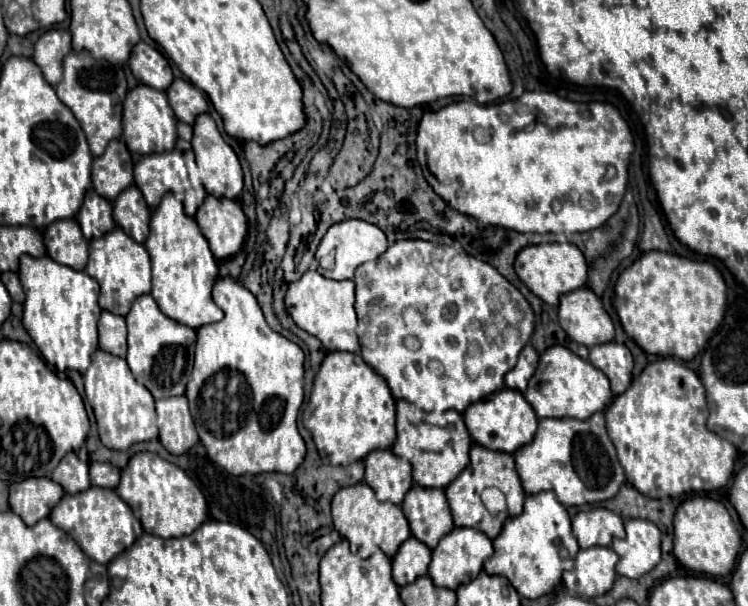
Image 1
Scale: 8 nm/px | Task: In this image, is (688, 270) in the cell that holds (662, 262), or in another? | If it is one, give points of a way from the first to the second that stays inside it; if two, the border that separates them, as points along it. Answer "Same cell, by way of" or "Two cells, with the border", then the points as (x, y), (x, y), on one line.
Same cell, by way of (675, 261)

